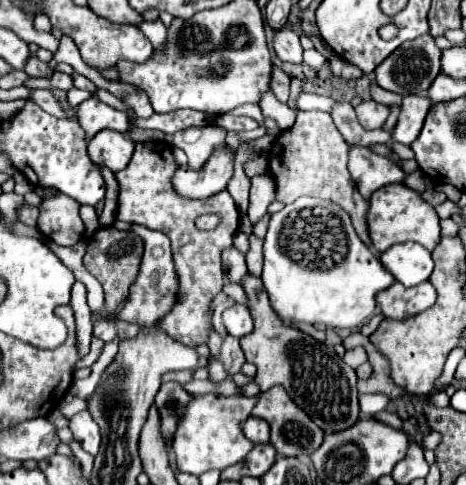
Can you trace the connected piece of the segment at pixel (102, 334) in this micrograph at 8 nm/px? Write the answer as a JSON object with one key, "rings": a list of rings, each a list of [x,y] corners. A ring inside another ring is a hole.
{"rings":[[[100,320],[100,322],[94,324],[94,336],[102,338],[104,342],[112,342],[112,340],[118,338],[118,328],[108,320],[104,320],[104,322]]]}

